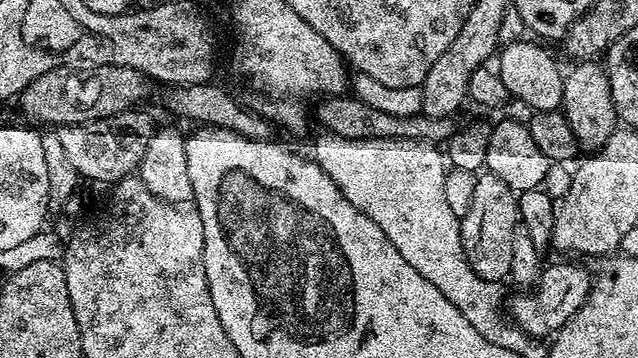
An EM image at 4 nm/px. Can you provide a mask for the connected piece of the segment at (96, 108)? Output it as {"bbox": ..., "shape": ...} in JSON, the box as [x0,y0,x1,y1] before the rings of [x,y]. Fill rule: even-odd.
{"bbox":[18,64,150,125],"shape":[[[97,64],[87,70],[76,66],[61,66],[38,74],[30,86],[26,86],[18,97],[20,112],[33,125],[85,124],[98,118],[110,118],[119,112],[135,109],[136,104],[150,87],[144,73],[113,64]]]}

